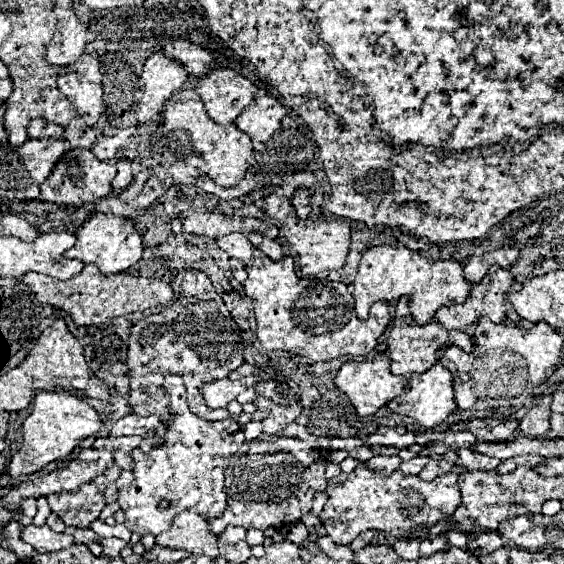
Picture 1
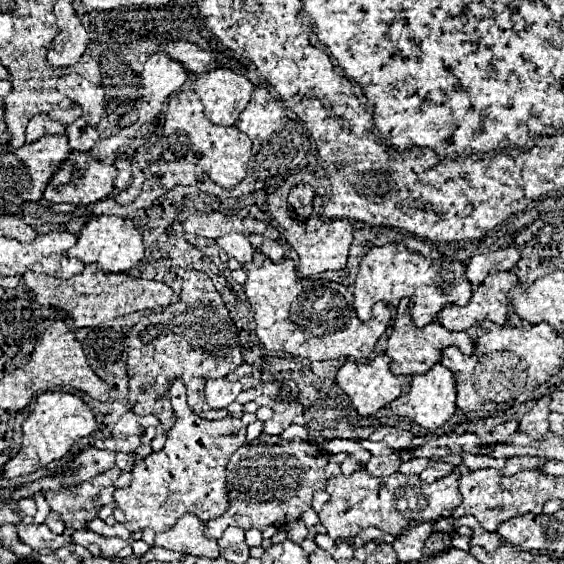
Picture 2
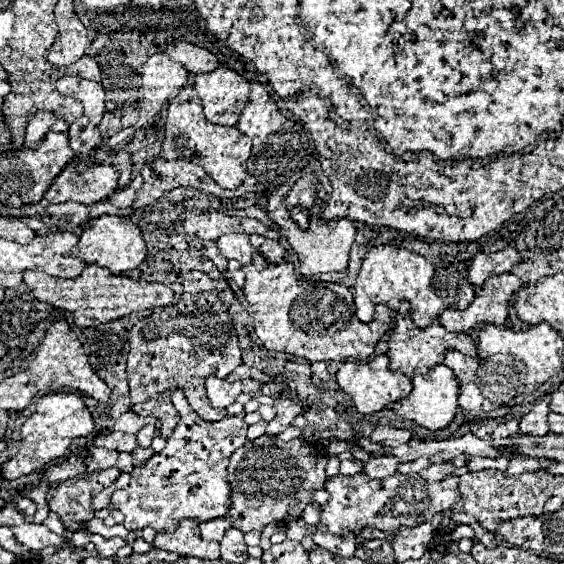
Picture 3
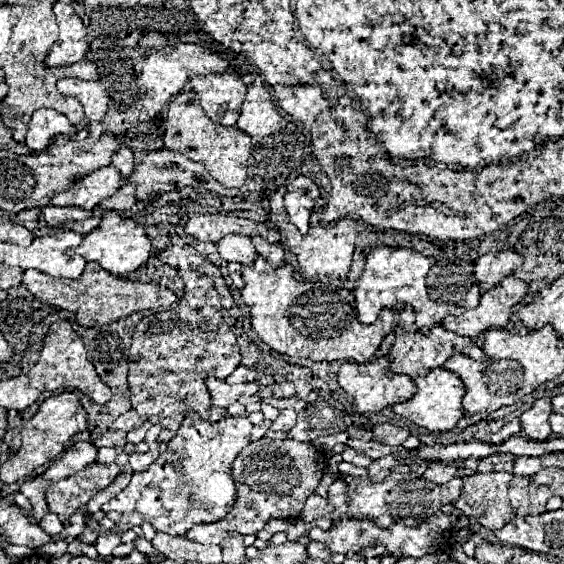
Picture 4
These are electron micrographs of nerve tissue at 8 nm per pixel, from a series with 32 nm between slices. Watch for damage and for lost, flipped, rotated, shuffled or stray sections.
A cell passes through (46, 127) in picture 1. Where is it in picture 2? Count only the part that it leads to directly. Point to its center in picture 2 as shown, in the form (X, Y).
(41, 125)

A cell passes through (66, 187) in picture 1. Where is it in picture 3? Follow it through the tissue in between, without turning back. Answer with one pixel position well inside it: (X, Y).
(82, 184)

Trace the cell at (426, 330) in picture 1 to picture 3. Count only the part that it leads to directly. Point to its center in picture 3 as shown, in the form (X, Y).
(412, 351)

